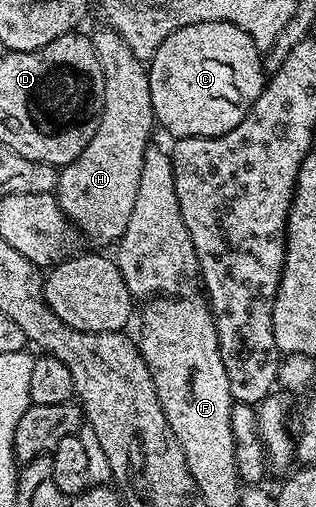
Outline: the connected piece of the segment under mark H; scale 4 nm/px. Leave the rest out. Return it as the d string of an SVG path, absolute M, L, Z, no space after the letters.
M101 27L95 33L92 33L92 40L94 42L94 50L96 51L96 59L100 63L100 71L104 71L104 103L102 104L102 114L100 115L100 123L96 127L96 135L92 135L92 139L88 143L88 147L84 147L84 151L80 151L80 155L76 159L72 159L72 163L61 166L58 174L58 188L56 196L58 198L58 205L62 209L62 214L66 216L67 221L74 226L79 234L82 233L90 241L95 241L95 246L106 247L109 243L117 242L118 238L124 235L124 231L128 227L128 218L132 216L132 207L136 203L136 190L140 187L140 171L146 162L146 150L151 144L150 132L156 129L156 122L154 120L154 108L152 107L152 95L150 94L150 74L147 66L144 64L143 58L138 57L126 43L117 31L109 27Z

